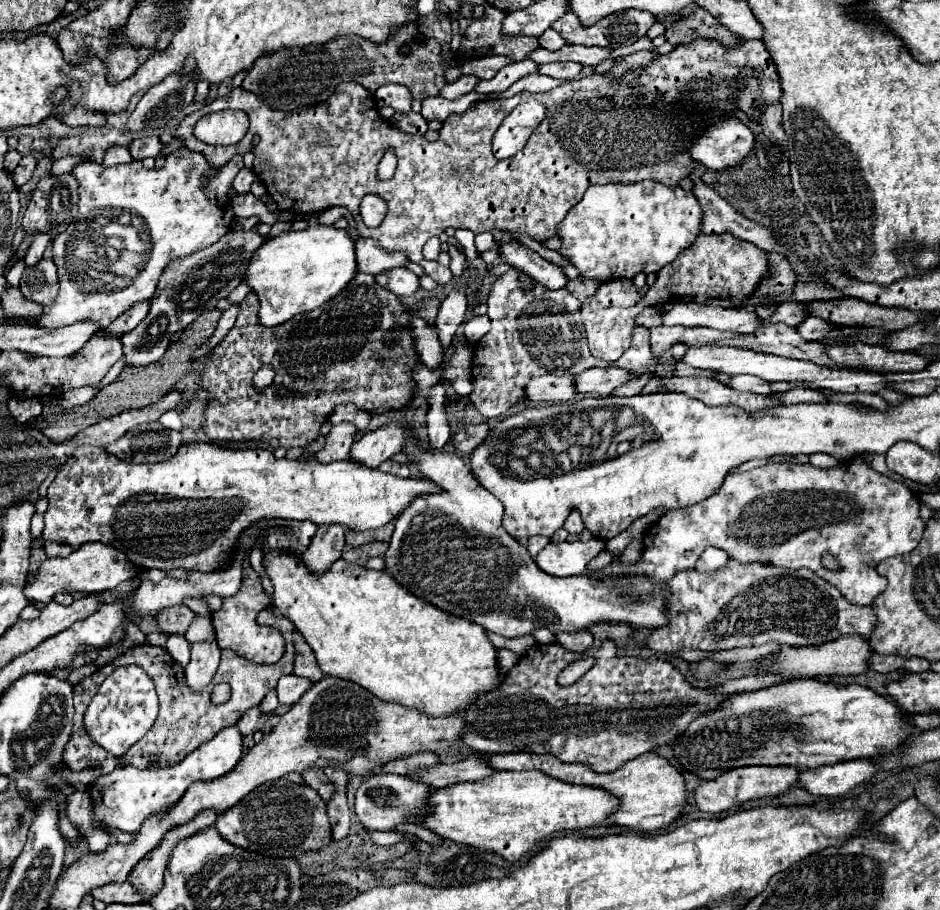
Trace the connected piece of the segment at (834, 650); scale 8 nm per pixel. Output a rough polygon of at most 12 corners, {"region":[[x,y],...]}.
{"region":[[840,637],[816,647],[784,645],[768,673],[808,679],[860,675],[870,645]]}

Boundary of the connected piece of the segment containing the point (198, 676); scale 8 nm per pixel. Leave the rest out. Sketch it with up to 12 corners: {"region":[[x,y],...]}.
{"region":[[216,641],[192,645],[186,683],[204,689],[220,663]]}

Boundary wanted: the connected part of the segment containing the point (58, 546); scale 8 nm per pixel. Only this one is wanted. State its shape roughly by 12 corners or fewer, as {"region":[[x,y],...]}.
{"region":[[46,541],[48,557],[68,557],[74,549],[68,543]]}

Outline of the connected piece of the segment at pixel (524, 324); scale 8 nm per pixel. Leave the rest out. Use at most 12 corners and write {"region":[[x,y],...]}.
{"region":[[520,287],[488,295],[492,329],[476,343],[470,401],[500,417],[532,377],[660,365],[648,329],[626,353],[592,359],[566,289]]}

